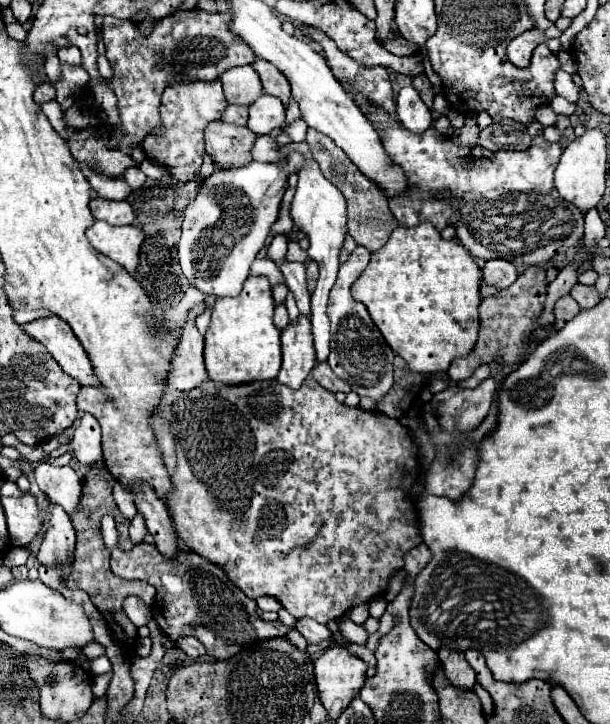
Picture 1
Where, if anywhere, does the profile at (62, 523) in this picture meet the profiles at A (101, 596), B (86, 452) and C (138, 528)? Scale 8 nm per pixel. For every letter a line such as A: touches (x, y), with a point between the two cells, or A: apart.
A: touches (76, 534)
B: apart
C: apart

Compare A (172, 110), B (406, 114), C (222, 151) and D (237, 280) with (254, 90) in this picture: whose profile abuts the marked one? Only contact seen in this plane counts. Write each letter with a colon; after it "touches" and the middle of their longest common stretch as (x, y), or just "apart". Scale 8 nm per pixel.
A: touches (223, 91)
B: apart
C: apart
D: apart

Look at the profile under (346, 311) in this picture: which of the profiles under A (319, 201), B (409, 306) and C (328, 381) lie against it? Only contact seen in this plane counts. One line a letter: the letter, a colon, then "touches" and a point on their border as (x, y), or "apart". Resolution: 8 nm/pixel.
A: touches (327, 313)
B: touches (367, 309)
C: touches (338, 376)

